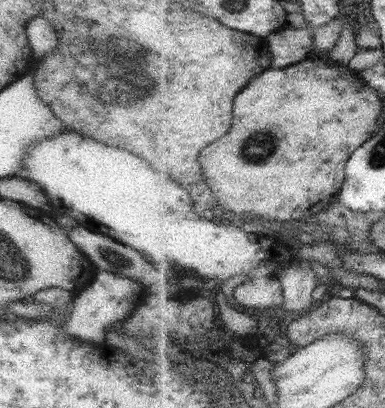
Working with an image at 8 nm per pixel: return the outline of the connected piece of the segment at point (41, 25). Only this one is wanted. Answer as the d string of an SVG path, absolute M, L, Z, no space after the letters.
M44 17L32 18L26 24L26 38L31 48L32 63L44 58L59 45L55 26Z

